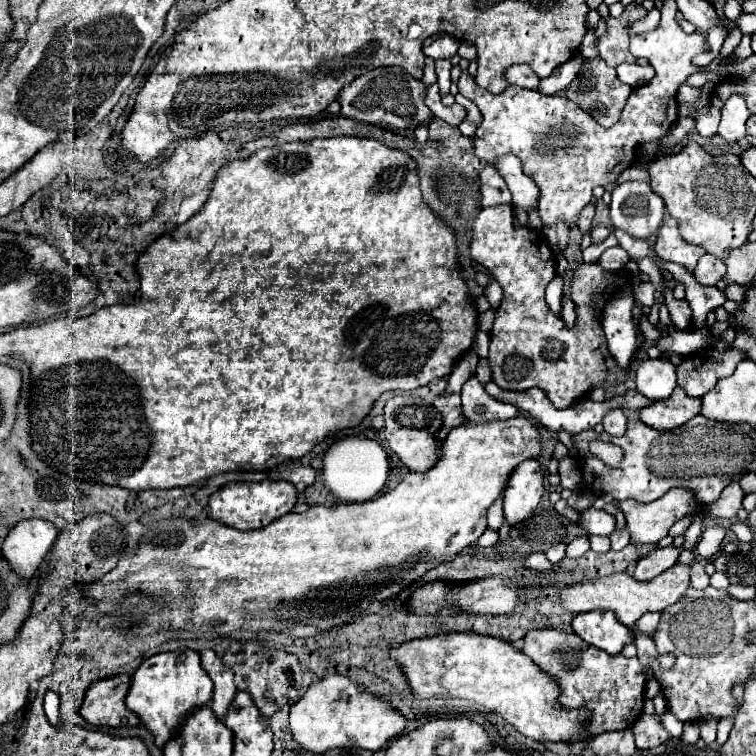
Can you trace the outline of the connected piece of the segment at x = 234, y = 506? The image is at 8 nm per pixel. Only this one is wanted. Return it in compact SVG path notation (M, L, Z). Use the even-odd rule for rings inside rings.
M231 481L217 489L207 503L209 509L209 519L215 519L221 525L235 527L241 531L247 529L259 529L269 525L271 521L287 515L297 503L297 491L291 483L287 481L259 481L259 483L249 483L249 481Z

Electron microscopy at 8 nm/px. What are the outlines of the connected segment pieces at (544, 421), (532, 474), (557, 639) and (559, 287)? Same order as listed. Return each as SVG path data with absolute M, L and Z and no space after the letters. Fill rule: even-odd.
M493 381L491 383L487 383L485 385L485 391L493 397L493 399L497 399L497 401L501 401L501 403L511 403L511 405L515 405L521 413L529 413L529 415L533 415L543 427L547 427L547 429L551 429L551 431L567 431L567 433L581 433L581 431L585 431L585 429L593 429L597 423L601 423L601 419L603 419L603 415L609 411L609 409L615 409L615 407L621 407L621 409L641 409L641 407L645 407L645 405L649 405L649 399L641 399L641 395L637 395L637 391L627 391L625 395L619 395L619 397L615 397L615 399L611 399L611 401L603 401L603 403L597 403L597 401L593 401L593 399L587 399L587 401L577 401L575 403L575 407L567 407L567 409L555 409L553 407L553 403L549 403L549 399L547 399L547 395L541 391L541 389L529 389L529 391L521 391L521 393L515 393L515 391L505 391L505 389L501 389L501 387L497 387Z
M531 459L521 463L521 467L513 471L503 497L503 511L509 527L519 525L533 515L543 491L543 471L539 461Z
M531 629L523 637L525 655L545 671L559 687L557 703L567 709L587 709L589 721L585 729L589 735L599 735L607 731L623 731L633 727L639 719L645 701L645 671L637 657L627 659L621 653L609 655L593 645L587 645L579 635L565 633L557 629Z
M557 275L547 285L547 305L557 317L561 317L561 299L563 299L563 279Z

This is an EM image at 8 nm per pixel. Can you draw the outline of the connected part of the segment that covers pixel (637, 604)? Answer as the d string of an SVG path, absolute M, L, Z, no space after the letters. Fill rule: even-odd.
M675 563L671 569L661 573L657 579L649 583L635 581L627 573L613 573L609 577L597 577L597 579L583 579L581 583L567 587L561 591L561 599L565 609L571 613L587 613L587 611L613 611L617 619L625 625L631 627L635 621L649 613L649 611L663 611L669 605L675 605L685 591L689 589L689 579L691 579L691 567L683 563Z

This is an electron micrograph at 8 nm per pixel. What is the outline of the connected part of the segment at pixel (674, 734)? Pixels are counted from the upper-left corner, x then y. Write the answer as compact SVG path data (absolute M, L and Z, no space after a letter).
M667 711L662 716L662 725L668 731L671 738L680 738L683 733L683 725L681 725L681 721L679 721L672 713Z

